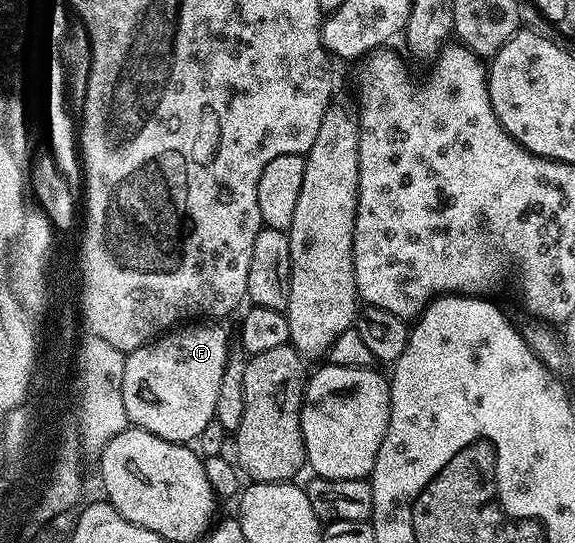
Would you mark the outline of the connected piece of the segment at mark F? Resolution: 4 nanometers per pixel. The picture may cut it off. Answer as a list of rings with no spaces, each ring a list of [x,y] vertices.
[[[188,323],[173,328],[138,347],[124,358],[122,375],[122,403],[126,407],[129,422],[135,428],[145,429],[167,441],[192,443],[213,424],[218,403],[218,389],[222,387],[222,375],[230,358],[228,333],[220,323]]]

